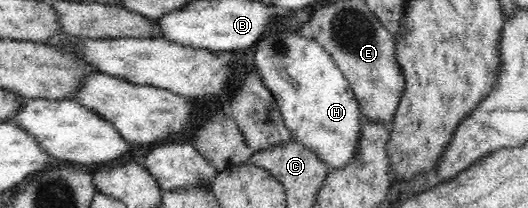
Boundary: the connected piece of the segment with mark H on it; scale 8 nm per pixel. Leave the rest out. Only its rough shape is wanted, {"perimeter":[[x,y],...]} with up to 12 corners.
{"perimeter":[[266,30],[254,65],[292,139],[331,168],[365,119],[332,57]]}

